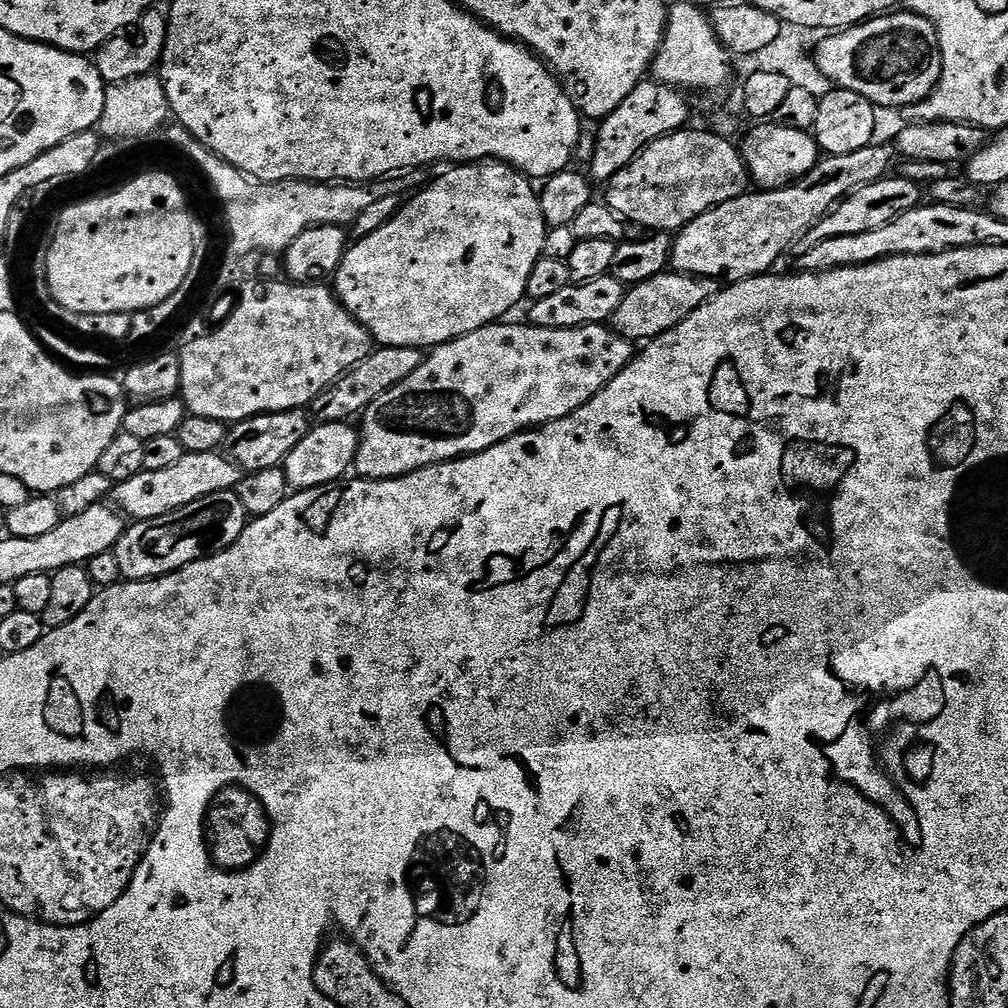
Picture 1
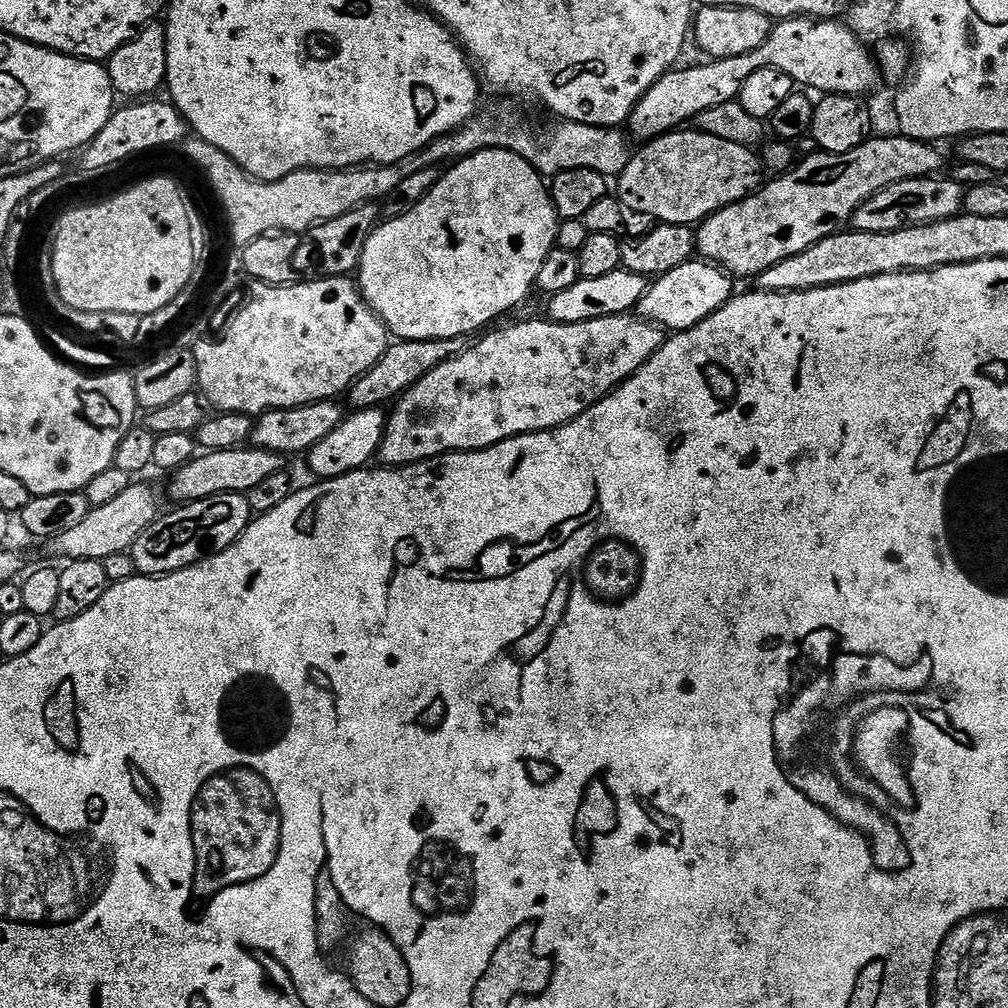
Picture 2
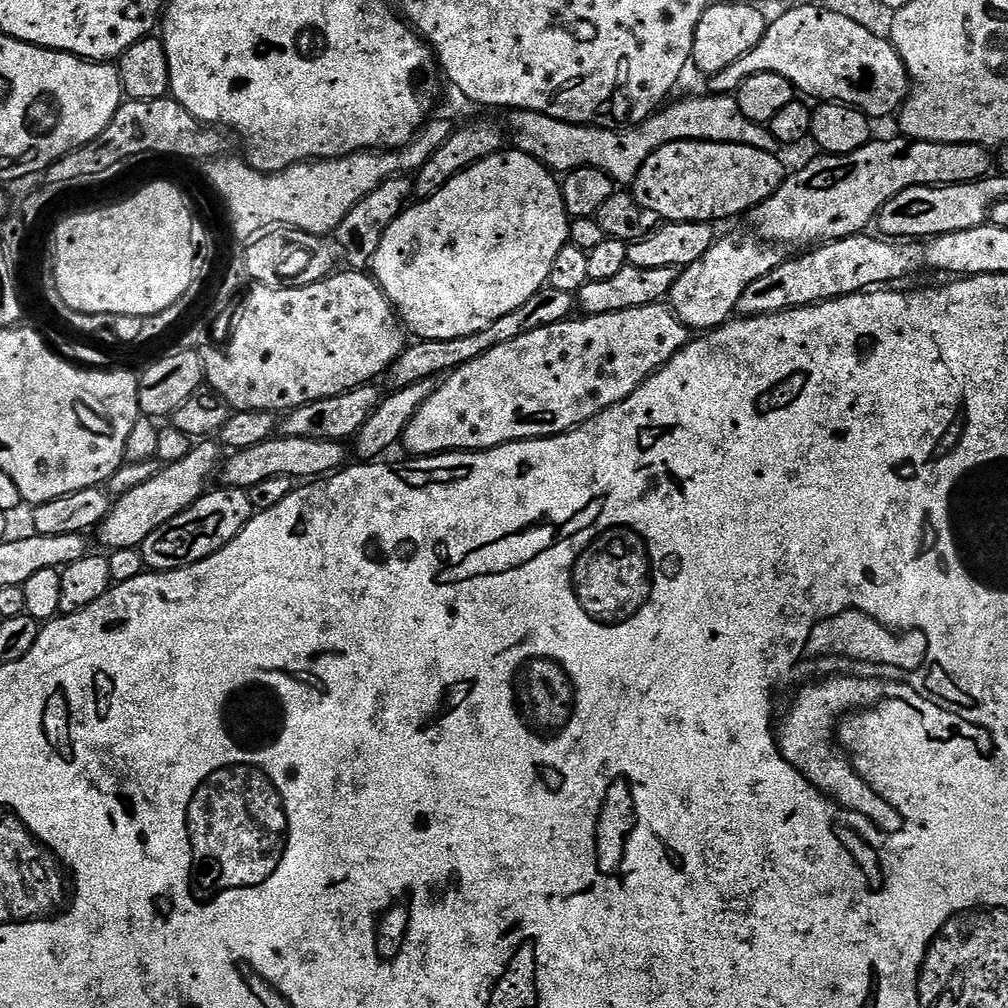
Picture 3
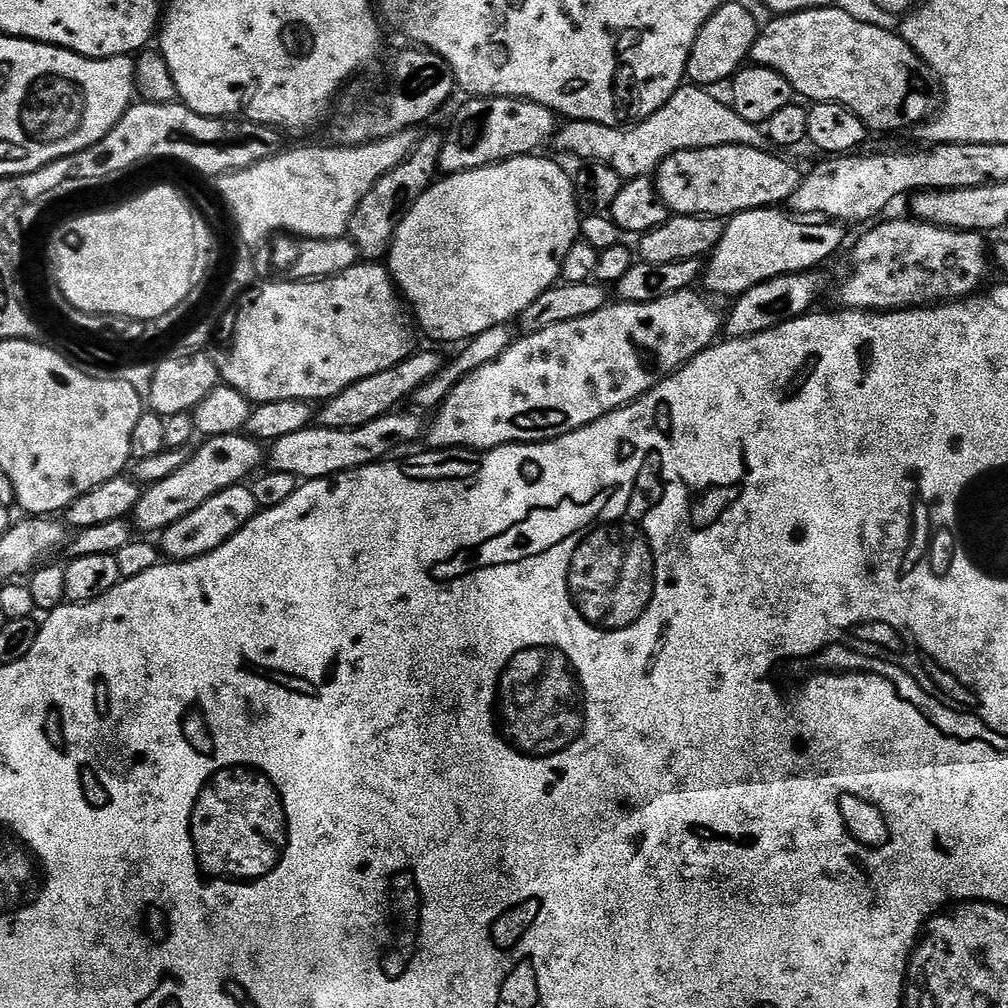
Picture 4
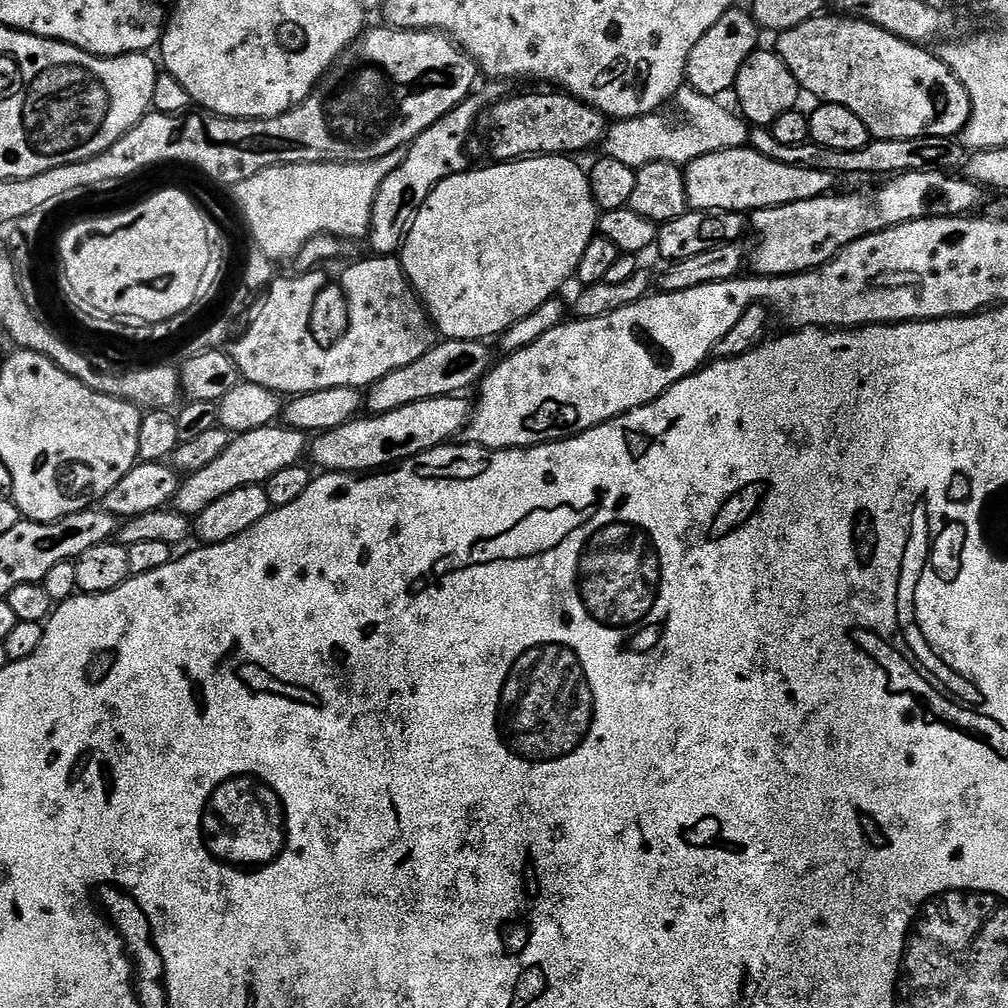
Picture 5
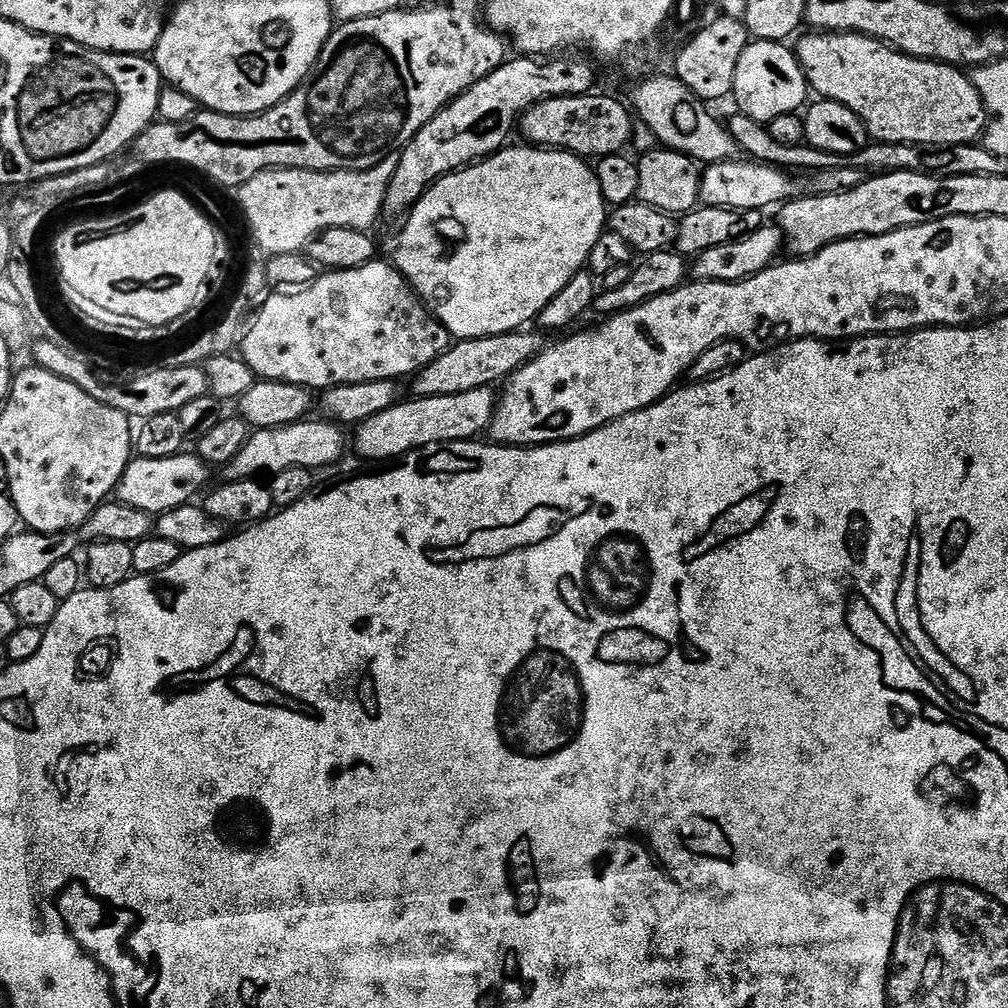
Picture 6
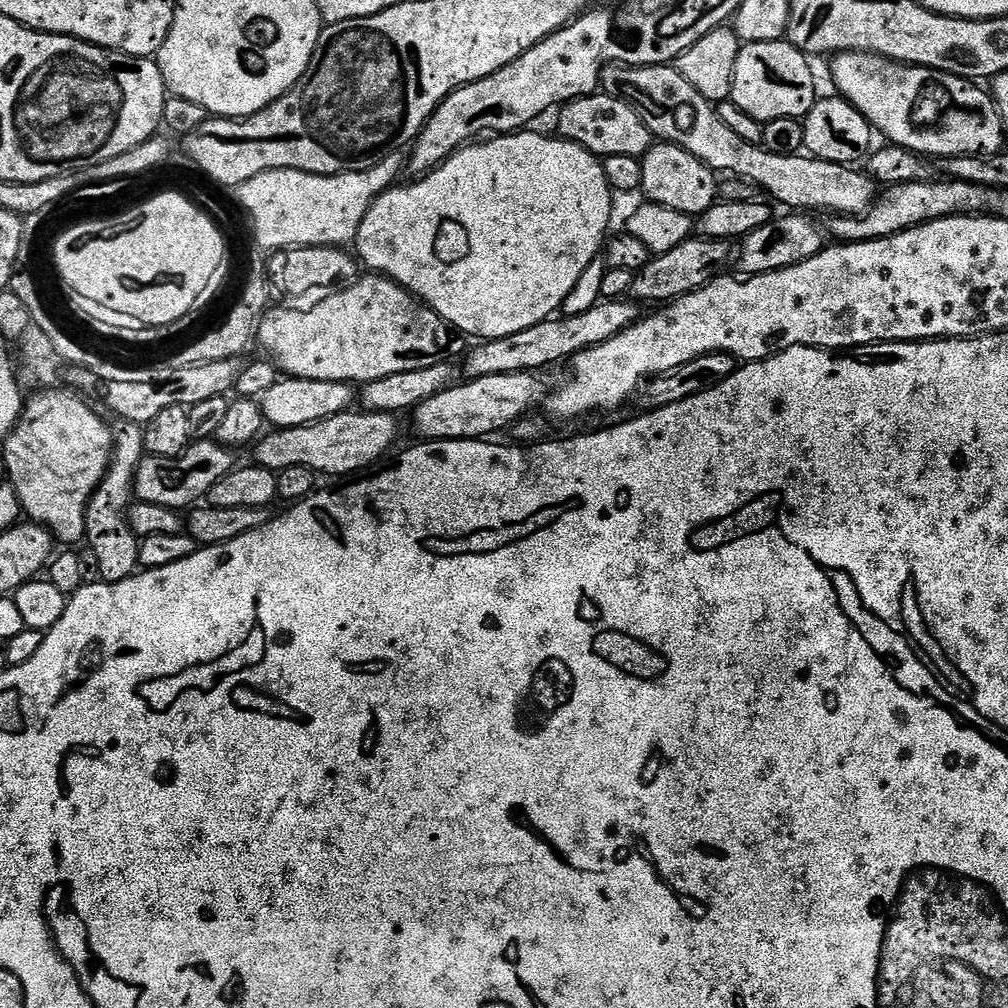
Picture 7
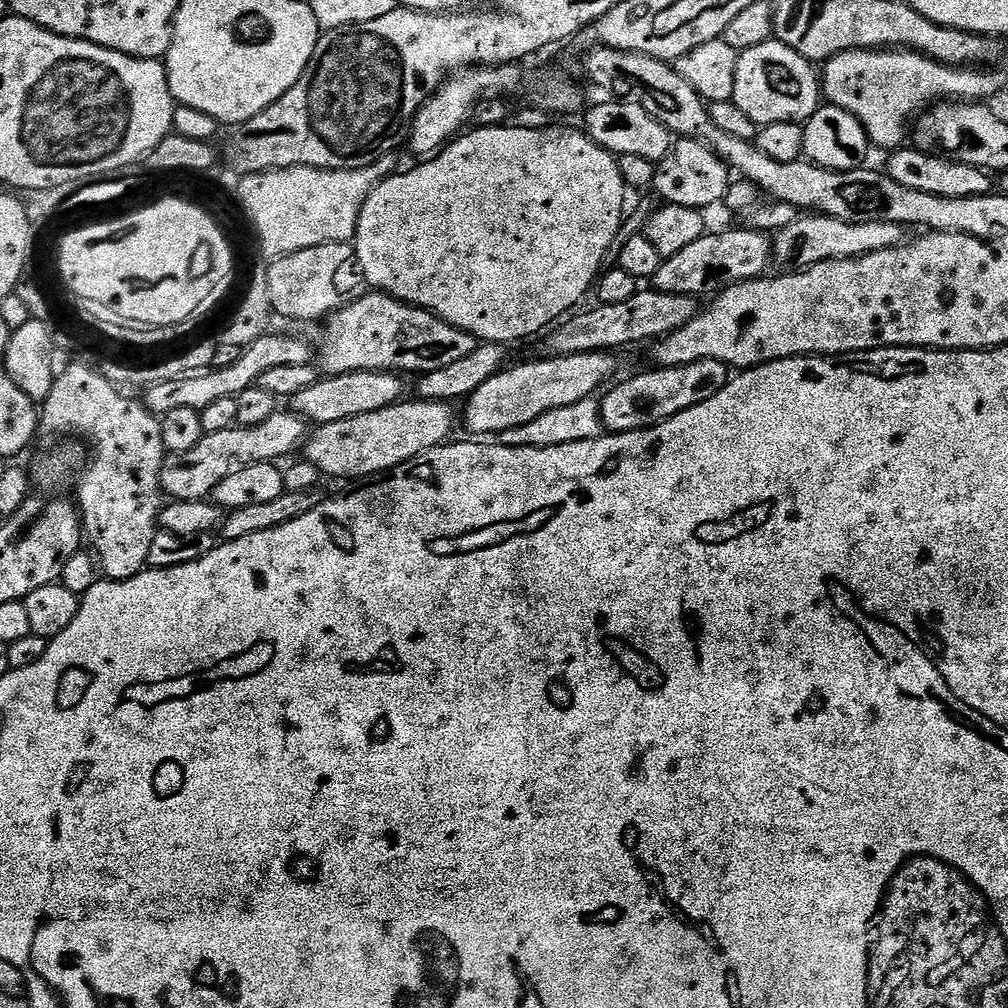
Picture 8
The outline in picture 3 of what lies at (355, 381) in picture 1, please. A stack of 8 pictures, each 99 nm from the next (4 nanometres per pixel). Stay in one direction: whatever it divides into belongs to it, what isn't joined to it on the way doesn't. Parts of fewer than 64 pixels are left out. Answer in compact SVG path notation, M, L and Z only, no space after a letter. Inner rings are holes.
M547 286L540 288L534 298L530 298L518 310L510 310L494 322L486 330L477 330L474 334L466 334L466 338L446 338L445 340L421 340L416 344L409 343L398 354L398 358L388 367L386 381L389 389L395 390L414 386L414 382L422 382L426 378L440 378L462 367L466 362L474 362L486 350L494 350L494 346L502 346L502 342L514 342L514 338L522 338L522 334L530 334L530 330L542 330L542 326L554 326L569 319L577 307L578 300L573 293L563 290L554 290ZM573 308L573 312L572 312Z

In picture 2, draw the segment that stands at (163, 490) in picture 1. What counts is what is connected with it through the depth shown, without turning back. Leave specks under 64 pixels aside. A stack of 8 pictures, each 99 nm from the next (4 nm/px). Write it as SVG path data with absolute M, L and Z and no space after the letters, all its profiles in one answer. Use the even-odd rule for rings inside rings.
M245 446L234 450L218 450L197 454L189 464L171 473L168 492L180 504L193 504L196 500L210 498L227 492L246 494L266 477L285 467L285 457L270 450Z

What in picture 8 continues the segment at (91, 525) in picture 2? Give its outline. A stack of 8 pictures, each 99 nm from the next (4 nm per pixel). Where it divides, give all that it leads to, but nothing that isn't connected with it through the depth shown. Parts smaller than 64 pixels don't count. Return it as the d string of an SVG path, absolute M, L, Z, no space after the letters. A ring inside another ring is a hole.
M412 398L412 401L407 404L407 402L401 402L399 404L387 404L382 410L374 410L374 414L358 414L358 418L342 418L342 422L330 422L329 424L319 425L315 429L316 433L309 435L307 437L306 443L302 448L303 459L308 460L314 465L315 468L320 472L321 477L328 478L328 476L333 476L336 480L356 480L352 482L360 482L369 476L378 476L381 474L387 474L392 471L393 468L398 467L402 462L406 462L410 458L414 458L418 454L422 454L426 450L431 448L438 448L441 444L445 443L449 439L448 436L452 432L452 423L457 423L458 416L452 413L453 405L448 402L437 402L434 400L421 400L419 398Z

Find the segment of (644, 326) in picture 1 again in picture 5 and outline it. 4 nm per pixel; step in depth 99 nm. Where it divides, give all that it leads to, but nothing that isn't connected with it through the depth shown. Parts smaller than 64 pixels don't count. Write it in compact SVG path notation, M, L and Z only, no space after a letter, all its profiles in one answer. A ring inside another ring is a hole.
M902 172L885 179L877 188L868 188L865 192L844 192L841 196L829 194L810 198L806 202L794 202L786 206L760 208L751 213L750 228L756 231L756 245L750 248L750 268L757 277L797 276L799 272L810 272L820 268L829 260L834 260L840 251L856 240L870 234L878 234L887 228L899 224L909 224L915 220L933 220L947 216L967 217L986 196L985 189L973 180L965 180L956 174L947 172Z

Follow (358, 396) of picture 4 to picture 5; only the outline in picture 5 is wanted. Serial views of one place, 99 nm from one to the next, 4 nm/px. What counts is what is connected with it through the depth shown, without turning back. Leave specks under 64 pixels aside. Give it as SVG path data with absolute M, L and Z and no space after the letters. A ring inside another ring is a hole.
M441 339L418 362L402 366L402 370L390 370L386 378L375 380L366 392L366 408L373 416L390 414L410 402L426 402L426 398L442 398L467 393L467 388L475 389L493 367L492 352L482 340Z

